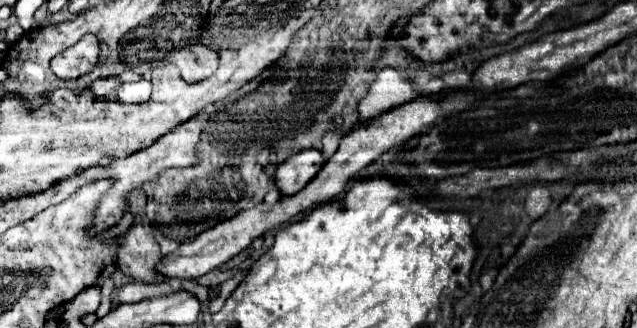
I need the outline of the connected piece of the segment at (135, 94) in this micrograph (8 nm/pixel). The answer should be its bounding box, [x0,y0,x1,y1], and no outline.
[116,81,152,103]

